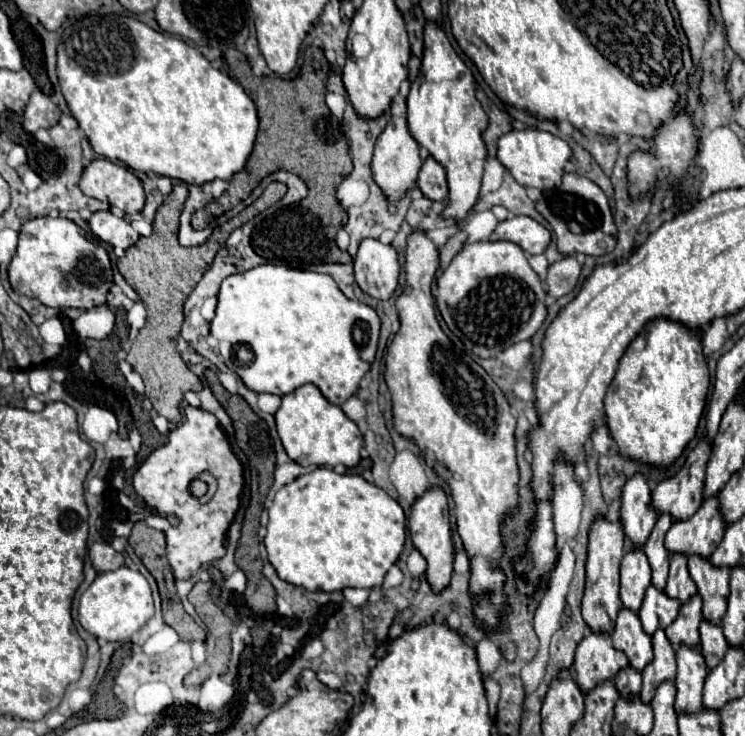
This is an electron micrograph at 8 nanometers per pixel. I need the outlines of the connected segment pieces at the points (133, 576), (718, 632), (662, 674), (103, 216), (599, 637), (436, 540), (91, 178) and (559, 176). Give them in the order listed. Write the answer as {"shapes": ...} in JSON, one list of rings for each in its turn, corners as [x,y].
{"shapes":[[[[121,566],[113,572],[99,574],[93,584],[81,594],[79,602],[79,624],[93,636],[107,642],[125,642],[129,640],[149,618],[153,616],[153,598],[151,588],[145,576],[137,570]]],[[[701,620],[699,632],[701,632],[701,650],[705,654],[707,668],[713,668],[713,666],[717,666],[717,662],[723,658],[725,650],[729,648],[725,634],[723,634],[723,628],[719,624],[711,624],[707,620]]],[[[659,628],[653,634],[653,652],[655,658],[643,668],[643,688],[641,688],[641,700],[651,702],[657,686],[663,680],[673,680],[675,678],[675,648],[665,636],[665,632]]],[[[95,212],[89,218],[89,228],[103,242],[123,250],[133,246],[139,238],[139,234],[131,228],[131,224],[125,218],[117,218],[111,212]]],[[[591,632],[579,642],[575,652],[575,680],[581,690],[587,692],[603,680],[613,680],[617,670],[627,664],[627,656],[613,648],[607,632]]],[[[441,488],[427,490],[419,500],[413,502],[411,518],[409,518],[409,536],[421,556],[427,560],[427,582],[433,592],[441,592],[451,582],[453,572],[453,544],[451,544],[451,530],[449,530],[449,506],[447,496]]],[[[105,158],[93,160],[83,170],[79,188],[85,196],[109,202],[127,214],[137,214],[145,204],[141,180],[125,166],[113,164]]],[[[535,128],[521,130],[521,132],[513,130],[513,132],[505,134],[505,136],[501,136],[499,142],[497,142],[499,162],[525,188],[551,190],[551,188],[561,186],[561,180],[563,180],[563,174],[567,172],[571,156],[573,156],[573,150],[563,138],[553,136],[553,134],[545,132],[545,130],[535,130]]]]}

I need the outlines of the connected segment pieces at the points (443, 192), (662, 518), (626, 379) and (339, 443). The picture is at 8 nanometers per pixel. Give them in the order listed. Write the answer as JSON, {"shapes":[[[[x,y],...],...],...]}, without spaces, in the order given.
{"shapes":[[[[431,156],[423,162],[417,178],[417,188],[427,196],[429,200],[445,200],[447,198],[447,178],[445,170],[439,162],[435,162]]],[[[659,514],[653,532],[643,544],[643,552],[647,554],[651,570],[653,570],[653,586],[661,586],[661,590],[665,588],[665,580],[669,572],[669,552],[665,548],[665,534],[671,522],[673,522],[671,514]]],[[[655,318],[627,346],[605,396],[605,418],[619,454],[669,466],[695,436],[709,390],[701,332],[669,318]]],[[[303,384],[291,394],[283,396],[283,404],[275,414],[277,434],[283,442],[287,456],[299,466],[331,466],[343,464],[347,468],[359,462],[359,450],[363,446],[363,436],[353,420],[345,416],[345,412],[327,402],[325,396],[313,384]]]]}

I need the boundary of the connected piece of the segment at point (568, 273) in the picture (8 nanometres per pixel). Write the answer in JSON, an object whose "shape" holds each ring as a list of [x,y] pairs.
{"shape":[[[565,256],[563,260],[555,262],[547,270],[547,290],[551,296],[565,296],[569,294],[575,284],[579,282],[581,274],[581,264],[573,256]]]}

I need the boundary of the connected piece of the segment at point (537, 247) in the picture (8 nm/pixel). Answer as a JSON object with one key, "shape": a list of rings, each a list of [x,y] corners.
{"shape":[[[515,216],[499,222],[489,240],[509,240],[525,254],[543,254],[551,242],[551,232],[529,216]]]}

